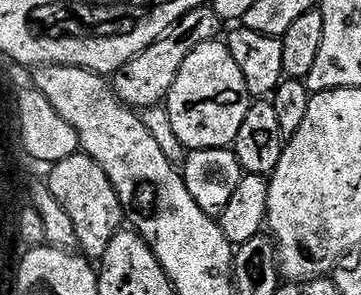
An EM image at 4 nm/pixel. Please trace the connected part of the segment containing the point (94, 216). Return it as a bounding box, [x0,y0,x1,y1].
[46,154,118,257]

